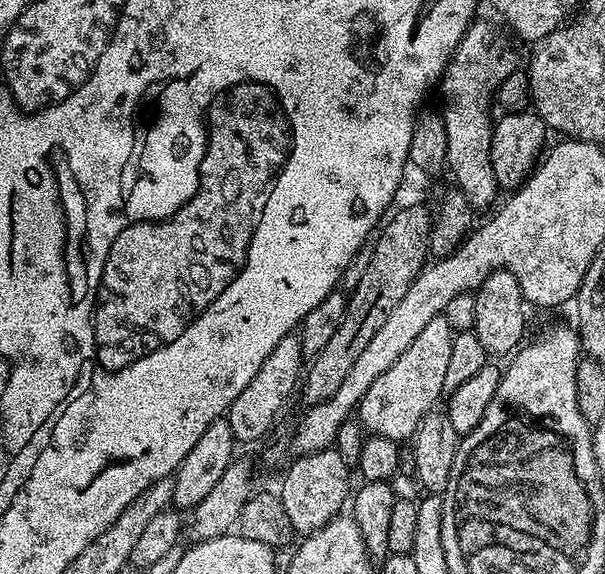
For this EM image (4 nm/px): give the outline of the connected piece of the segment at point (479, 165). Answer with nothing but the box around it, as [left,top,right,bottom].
[438,21,517,209]

